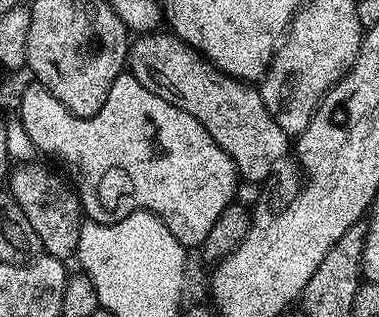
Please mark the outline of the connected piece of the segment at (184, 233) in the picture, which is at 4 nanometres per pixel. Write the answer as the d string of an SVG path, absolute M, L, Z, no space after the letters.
M123 71L113 86L109 86L105 106L92 116L75 116L38 82L31 82L20 94L17 114L32 145L36 149L39 147L45 155L60 160L71 171L70 179L82 211L86 215L88 212L94 223L112 224L134 212L151 212L163 219L177 242L194 250L202 246L209 230L213 230L213 222L217 222L228 204L236 199L237 173L229 154L213 142L205 126L201 126L193 114L185 114L185 110L173 106L173 102L157 98L153 90L145 90L130 71Z

